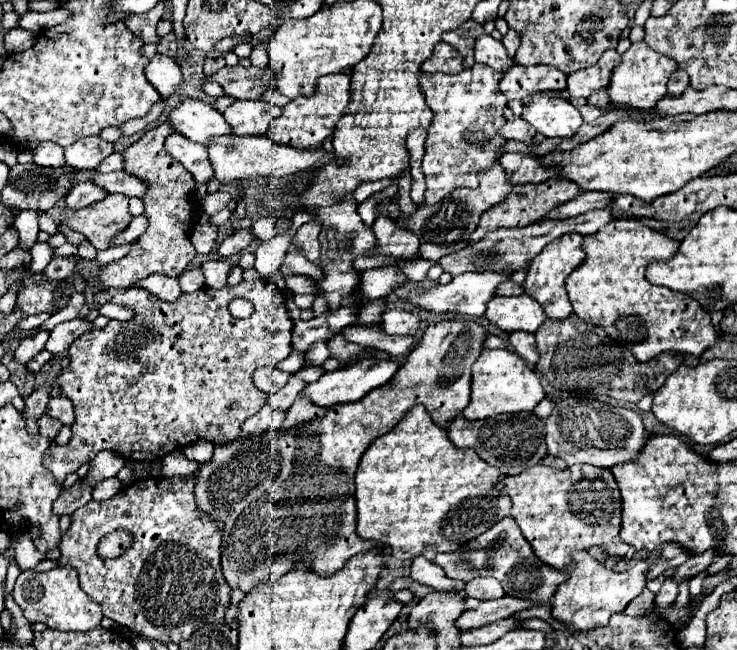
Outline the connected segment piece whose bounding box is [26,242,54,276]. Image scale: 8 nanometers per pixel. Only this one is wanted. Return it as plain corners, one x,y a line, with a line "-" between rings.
36,242
36,244
32,246
32,250
30,250
30,254
32,254
32,264
30,264
26,276
34,276
34,274
42,272
42,270
46,268
46,264
52,260
52,250
54,250
54,248
50,248
46,242

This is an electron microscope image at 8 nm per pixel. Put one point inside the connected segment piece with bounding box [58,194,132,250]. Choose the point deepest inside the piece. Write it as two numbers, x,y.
99,222

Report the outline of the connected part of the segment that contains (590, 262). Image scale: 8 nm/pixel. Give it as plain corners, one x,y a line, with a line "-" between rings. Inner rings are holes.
627,217
614,218
608,226
600,228
592,236
584,236
584,262
566,278
566,290
568,298
572,302
574,314
580,316
584,322
596,324
606,330
610,338
626,346
638,362
648,362
654,356
662,352
678,352
678,354
692,354
694,358
700,358
704,350
714,346
720,340
718,330
714,328
710,314
690,296
672,292
670,288
652,286
648,280
644,280
644,270
648,264
660,260
670,260
678,252
678,242
660,234
660,232
634,220
627,221

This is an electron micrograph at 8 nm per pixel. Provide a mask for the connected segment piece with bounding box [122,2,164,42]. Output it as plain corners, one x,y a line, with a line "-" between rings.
158,2
152,10
148,10
148,12
144,12
144,14
128,14
128,18
124,18
122,22
124,22
136,36
140,36
144,42
158,42
156,24
158,24
162,12
164,12
164,2

